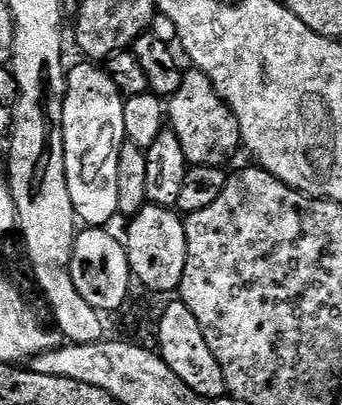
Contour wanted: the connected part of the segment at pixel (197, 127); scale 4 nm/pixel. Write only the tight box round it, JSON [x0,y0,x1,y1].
[167,68,242,167]

